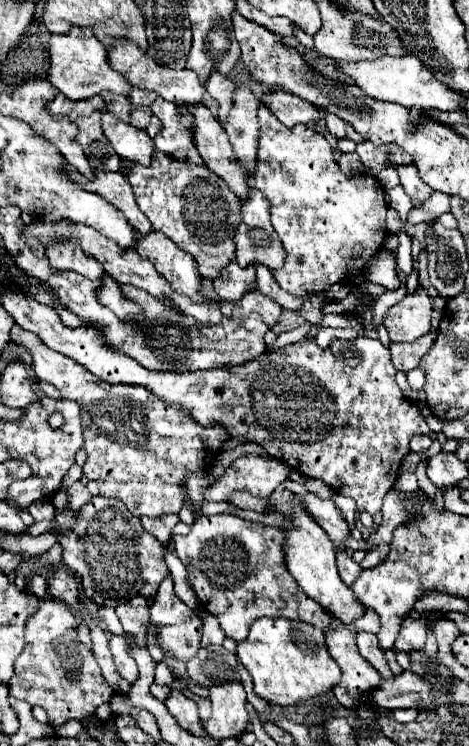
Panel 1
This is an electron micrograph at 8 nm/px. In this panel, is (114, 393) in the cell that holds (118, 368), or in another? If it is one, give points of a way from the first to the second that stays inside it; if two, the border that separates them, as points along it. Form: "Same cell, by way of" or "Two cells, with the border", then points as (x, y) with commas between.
Two cells, with the border (79, 364), (88, 372), (94, 374), (94, 376), (104, 380), (104, 382), (141, 386), (154, 396)

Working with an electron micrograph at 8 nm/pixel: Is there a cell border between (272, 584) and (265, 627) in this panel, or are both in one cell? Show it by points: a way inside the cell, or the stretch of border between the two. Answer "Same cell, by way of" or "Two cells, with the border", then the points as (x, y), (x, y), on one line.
Two cells, with the border (238, 643), (246, 640), (250, 626), (256, 620), (263, 617), (297, 620), (301, 623), (311, 624), (325, 633)

